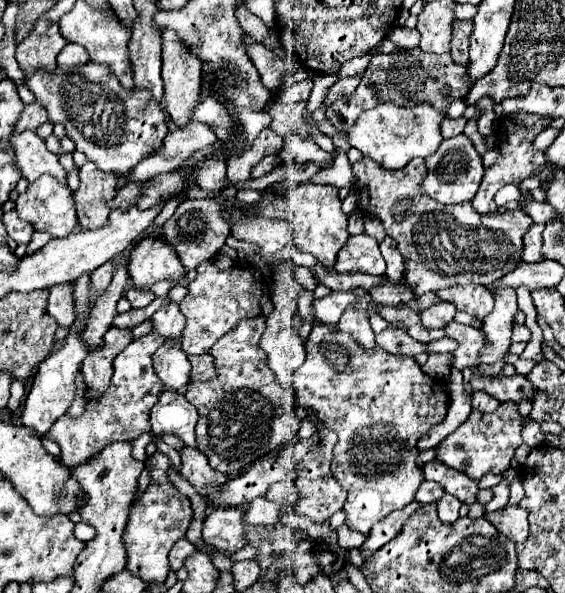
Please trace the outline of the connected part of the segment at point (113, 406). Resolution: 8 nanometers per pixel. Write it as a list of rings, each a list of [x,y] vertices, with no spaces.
[[[153,332],[147,336],[141,336],[133,340],[117,358],[115,358],[115,374],[111,378],[109,390],[97,398],[95,402],[87,400],[85,412],[79,418],[69,418],[67,414],[61,416],[45,434],[45,438],[51,438],[61,446],[61,462],[65,466],[75,466],[81,460],[87,460],[93,456],[93,452],[105,448],[105,444],[115,440],[135,440],[139,434],[149,432],[149,410],[159,400],[159,394],[163,390],[163,384],[159,384],[159,378],[155,378],[151,356],[155,350],[163,344],[159,336]]]

